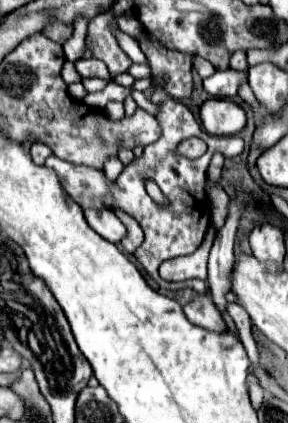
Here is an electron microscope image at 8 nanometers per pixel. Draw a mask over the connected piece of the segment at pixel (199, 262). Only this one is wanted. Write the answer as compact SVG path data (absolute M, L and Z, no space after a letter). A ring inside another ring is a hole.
M210 226L206 236L204 236L204 242L200 244L200 248L194 254L190 254L190 256L166 260L160 266L160 276L164 280L188 280L188 278L206 280L208 252L210 252L210 248L214 244L214 238L216 238L216 228Z

